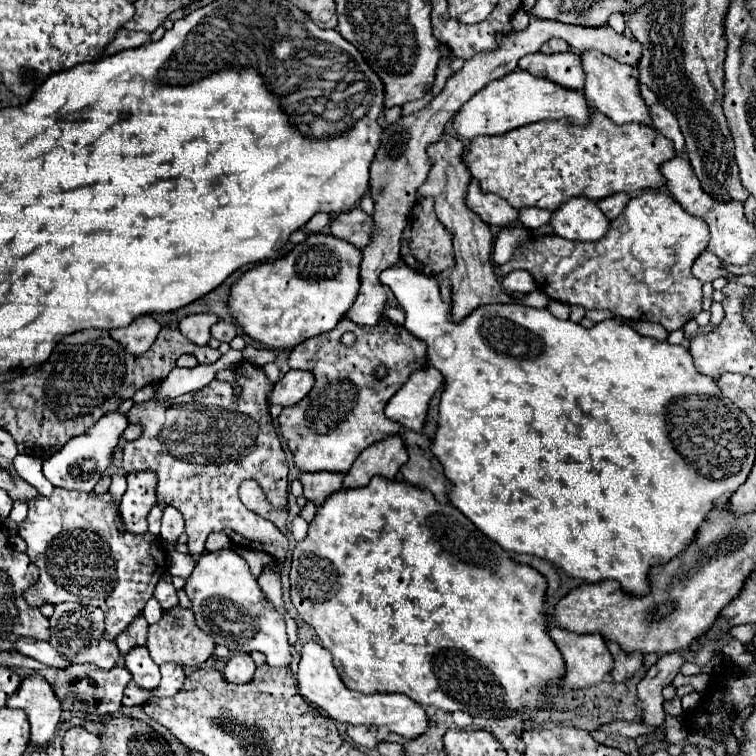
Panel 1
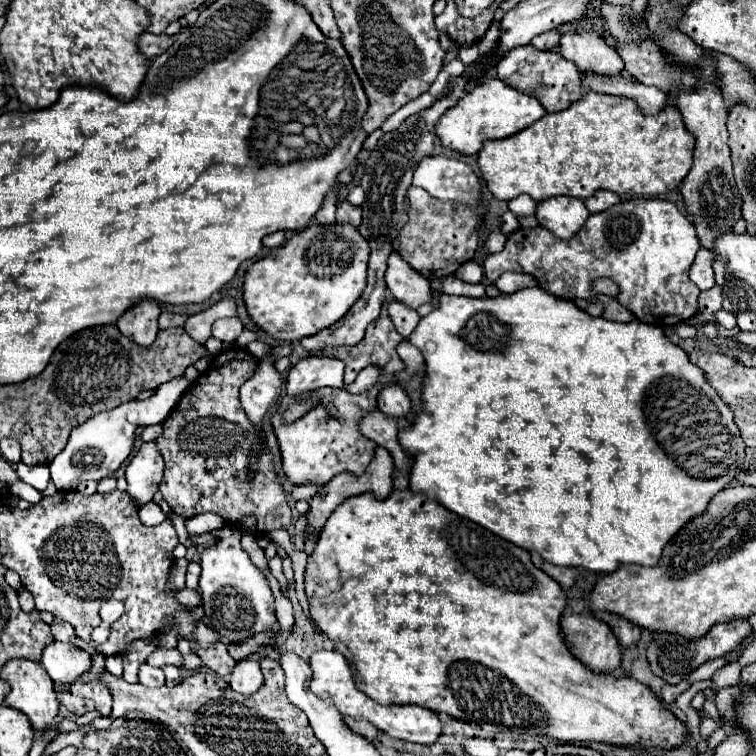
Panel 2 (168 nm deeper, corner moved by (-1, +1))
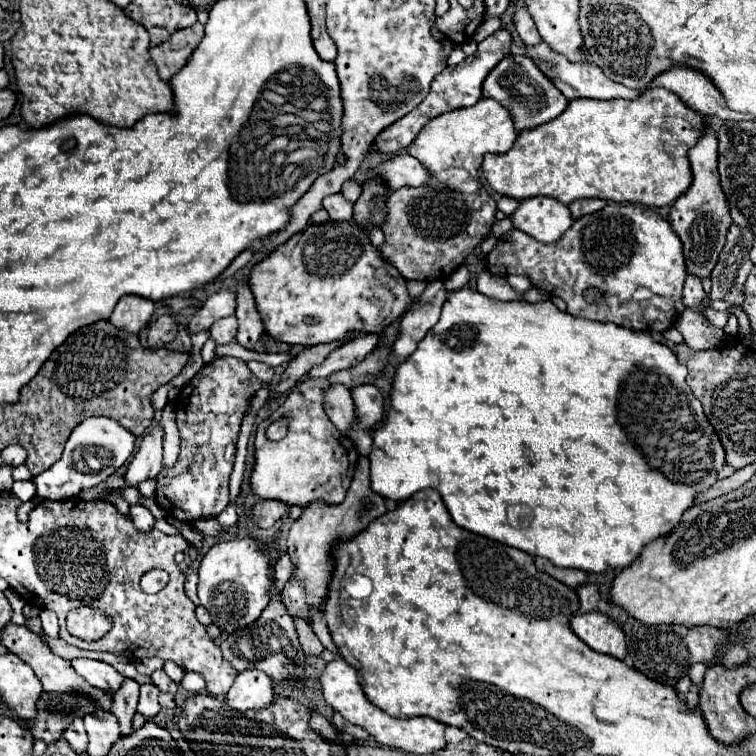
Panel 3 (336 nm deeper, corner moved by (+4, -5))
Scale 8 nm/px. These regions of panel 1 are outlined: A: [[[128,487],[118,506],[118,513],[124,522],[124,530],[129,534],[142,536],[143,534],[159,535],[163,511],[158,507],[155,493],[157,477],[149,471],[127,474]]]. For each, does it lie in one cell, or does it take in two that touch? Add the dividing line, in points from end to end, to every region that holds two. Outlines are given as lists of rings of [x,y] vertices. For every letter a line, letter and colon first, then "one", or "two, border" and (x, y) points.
A: two, border (156, 504), (149, 509), (146, 517), (149, 533)

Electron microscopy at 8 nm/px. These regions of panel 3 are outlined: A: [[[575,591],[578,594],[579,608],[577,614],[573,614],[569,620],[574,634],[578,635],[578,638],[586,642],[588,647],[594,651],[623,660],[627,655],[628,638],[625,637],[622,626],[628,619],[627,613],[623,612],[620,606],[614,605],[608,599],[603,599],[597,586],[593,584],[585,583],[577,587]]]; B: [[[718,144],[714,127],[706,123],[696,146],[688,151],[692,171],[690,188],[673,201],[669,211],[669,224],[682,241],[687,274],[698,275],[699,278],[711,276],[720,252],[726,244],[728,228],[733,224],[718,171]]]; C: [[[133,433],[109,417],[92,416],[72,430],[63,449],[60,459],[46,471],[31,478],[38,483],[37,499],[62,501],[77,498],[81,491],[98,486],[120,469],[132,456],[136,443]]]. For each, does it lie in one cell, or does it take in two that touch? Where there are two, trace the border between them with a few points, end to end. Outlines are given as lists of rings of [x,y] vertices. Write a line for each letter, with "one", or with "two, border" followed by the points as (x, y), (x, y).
A: two, border (577, 614), (590, 611), (602, 612), (621, 626)
B: one
C: one

